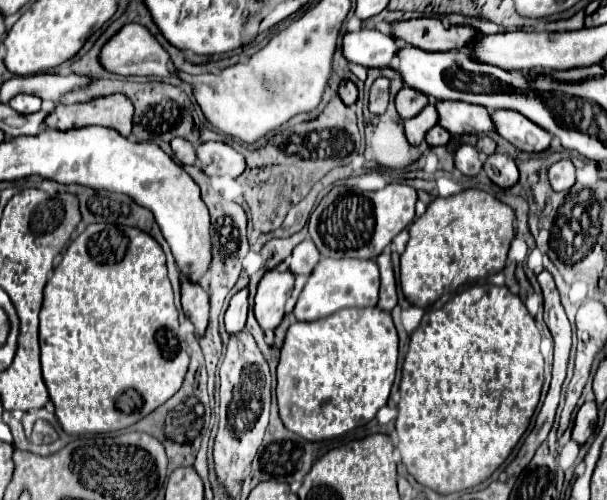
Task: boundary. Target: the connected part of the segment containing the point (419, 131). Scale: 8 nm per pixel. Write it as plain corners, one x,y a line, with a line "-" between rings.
427,104
415,118
411,120
405,120
403,124
403,130
405,130
405,138
407,142
411,142
411,146
417,146
423,142
427,130
431,126
437,124
437,118
435,118
435,106

